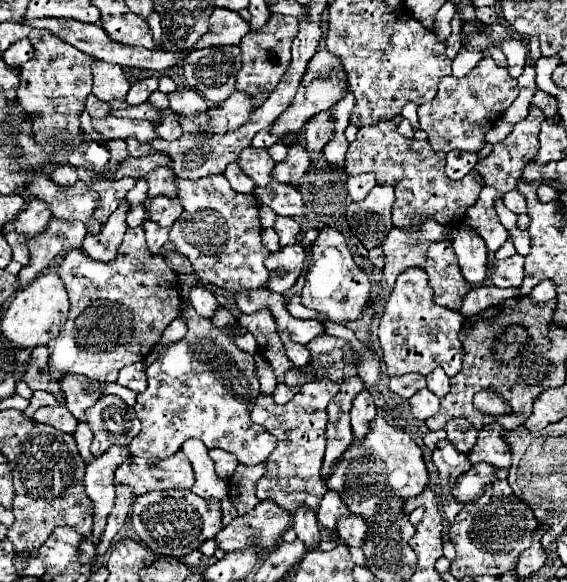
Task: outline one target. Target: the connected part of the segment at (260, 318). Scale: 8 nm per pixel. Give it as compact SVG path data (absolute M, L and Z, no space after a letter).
M258 310L254 314L242 314L238 318L238 322L254 334L256 342L258 342L258 352L262 354L262 358L266 358L270 362L270 366L274 368L274 374L278 378L278 384L282 384L284 372L288 368L292 368L290 360L284 354L284 344L276 332L276 322L270 316L268 310Z

